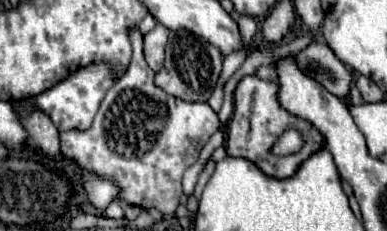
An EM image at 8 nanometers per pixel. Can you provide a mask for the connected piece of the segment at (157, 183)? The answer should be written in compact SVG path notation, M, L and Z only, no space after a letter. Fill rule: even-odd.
M131 30L129 34L133 44L133 58L129 62L125 76L107 92L89 130L61 132L61 152L67 158L73 158L79 166L85 166L87 170L93 170L117 182L117 186L121 188L119 200L123 204L133 204L139 208L157 208L161 214L173 214L183 194L181 176L191 164L195 164L207 140L217 132L219 118L205 102L183 102L157 88L153 84L153 70L147 66L143 58L143 38L139 30Z

